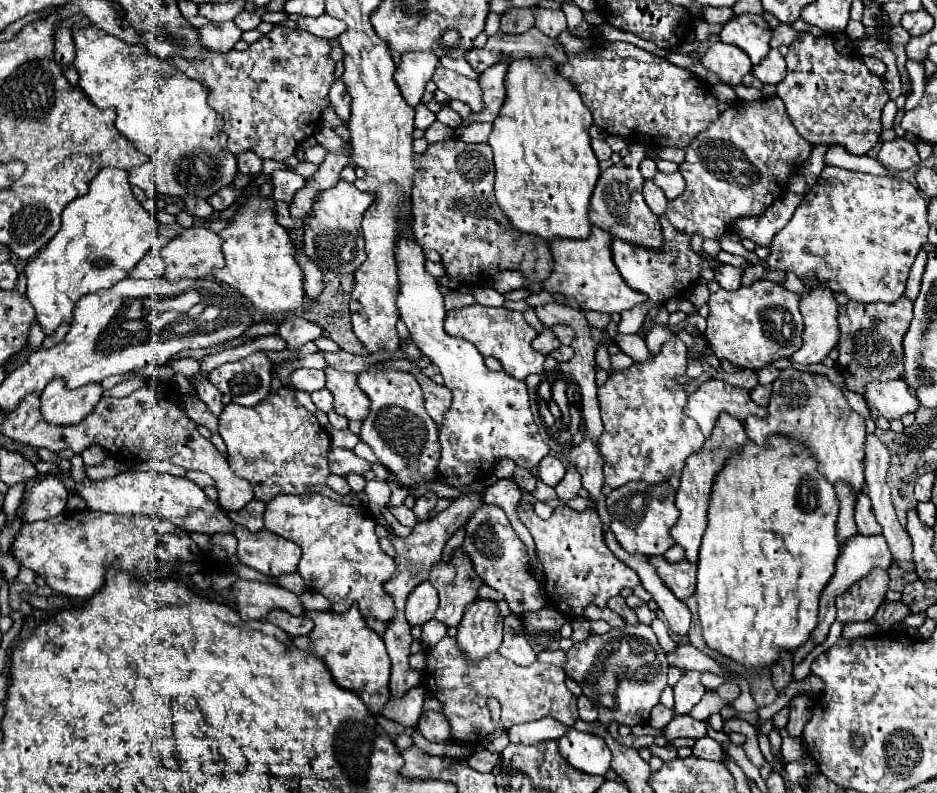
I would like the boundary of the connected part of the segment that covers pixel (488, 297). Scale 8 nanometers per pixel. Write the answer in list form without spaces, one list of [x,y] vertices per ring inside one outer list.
[[[477,285],[477,287],[473,287],[473,297],[475,297],[475,301],[477,303],[481,303],[481,305],[491,305],[491,307],[499,307],[499,305],[503,305],[503,295],[501,293],[497,293],[493,287],[489,287],[489,285]]]

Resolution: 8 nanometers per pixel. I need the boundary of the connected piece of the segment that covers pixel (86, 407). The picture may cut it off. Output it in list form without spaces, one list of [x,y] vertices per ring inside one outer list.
[[[61,379],[51,381],[41,395],[41,415],[51,425],[77,425],[81,423],[103,397],[97,383],[67,391]]]

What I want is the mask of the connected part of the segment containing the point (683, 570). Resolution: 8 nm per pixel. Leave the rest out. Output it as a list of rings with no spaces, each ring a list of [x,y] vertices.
[[[663,557],[649,559],[649,563],[659,571],[659,577],[677,595],[677,599],[685,599],[695,593],[695,577],[697,577],[695,565],[691,565],[687,561],[669,565]]]

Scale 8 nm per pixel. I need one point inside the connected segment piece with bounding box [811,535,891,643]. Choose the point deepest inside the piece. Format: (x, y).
(860, 554)

